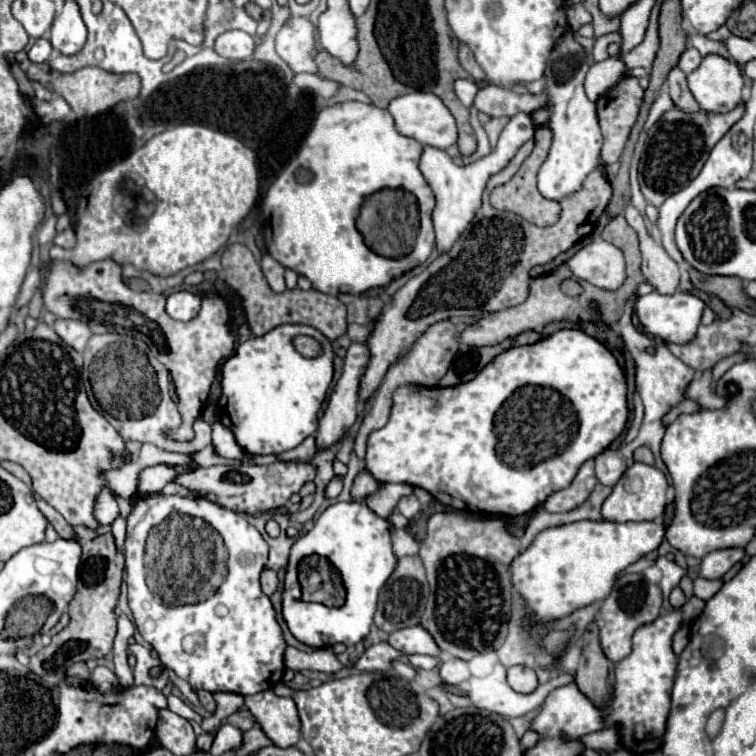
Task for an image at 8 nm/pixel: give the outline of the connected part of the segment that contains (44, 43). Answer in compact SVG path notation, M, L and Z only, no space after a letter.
M43 37L43 39L37 39L35 43L33 43L33 47L29 49L29 59L33 61L33 63L45 63L45 61L49 61L49 57L51 57L51 53L53 53L53 47L51 47L51 43Z

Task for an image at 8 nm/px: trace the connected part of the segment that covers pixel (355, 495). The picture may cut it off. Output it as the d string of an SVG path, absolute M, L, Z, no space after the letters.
M361 469L351 487L351 501L365 501L369 495L379 491L379 487L381 483L367 469Z

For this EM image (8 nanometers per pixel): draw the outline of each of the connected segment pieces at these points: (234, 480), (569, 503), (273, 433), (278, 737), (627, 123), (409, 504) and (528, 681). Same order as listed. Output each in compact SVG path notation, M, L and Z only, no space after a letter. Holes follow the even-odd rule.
M275 461L271 465L215 465L215 467L195 467L193 471L183 471L175 481L189 489L197 497L205 497L225 509L247 513L259 517L261 513L283 507L293 493L315 479L315 467L309 463L283 463Z
M589 459L579 467L579 471L577 471L575 479L571 481L571 485L557 491L557 493L553 493L543 503L543 509L545 511L571 511L571 509L575 509L575 507L579 507L587 501L587 497L591 495L595 485L597 485L595 461Z
M281 325L263 337L251 337L237 345L235 355L223 363L223 395L219 421L229 427L237 443L251 455L279 455L297 447L317 431L317 413L333 379L333 347L317 329L305 325ZM295 335L309 335L321 343L323 353L307 359L291 343Z
M271 689L245 697L245 709L257 719L263 733L277 747L291 747L301 737L301 723L295 701L291 697L279 697Z
M625 73L623 79L611 87L609 91L605 91L599 99L597 99L597 115L599 115L599 125L601 125L601 133L603 133L603 149L601 149L601 159L603 163L611 165L615 161L619 161L621 153L623 153L623 147L629 139L629 133L631 133L631 127L633 123L637 121L637 115L639 115L639 107L643 103L643 89L639 85L639 79L633 77L631 73Z
M407 495L407 497L401 497L399 503L397 503L397 509L399 513L403 513L407 519L413 519L419 511L421 511L421 503L415 495Z
M519 665L507 669L507 681L509 687L515 689L517 693L531 693L539 685L535 671L531 667L519 667Z

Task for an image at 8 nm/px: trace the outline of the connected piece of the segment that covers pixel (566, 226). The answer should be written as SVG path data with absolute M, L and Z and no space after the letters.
M599 163L599 167L585 179L585 185L581 191L577 191L575 195L567 197L561 207L561 219L551 225L551 227L537 227L537 225L529 225L527 221L521 221L521 229L523 229L523 253L519 255L519 259L525 259L525 277L527 273L535 267L535 265L545 265L549 261L553 261L559 253L569 251L579 239L591 235L591 231L595 229L595 223L599 219L599 215L603 213L603 209L607 207L611 199L611 185L609 179L605 175L605 167L603 163Z

